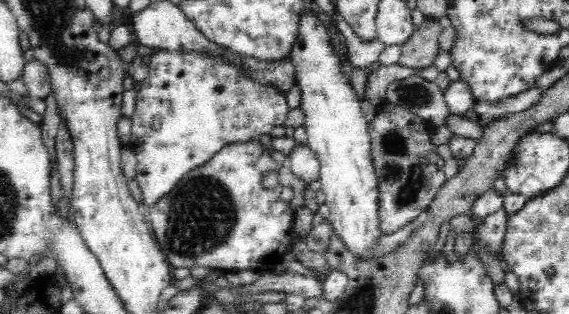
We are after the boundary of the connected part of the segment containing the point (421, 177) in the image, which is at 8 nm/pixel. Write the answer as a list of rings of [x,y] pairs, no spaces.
[[[385,102],[377,107],[374,119],[368,124],[370,137],[370,157],[372,167],[378,182],[378,195],[376,196],[376,228],[383,235],[392,233],[398,228],[411,222],[419,216],[424,209],[429,208],[437,192],[445,184],[443,158],[437,153],[437,144],[430,137],[431,125],[411,112],[406,107],[395,103]]]

